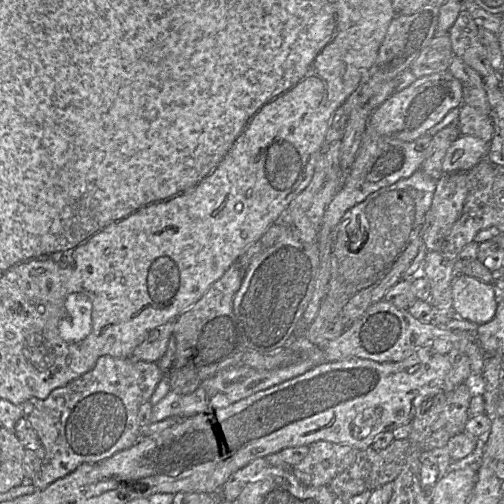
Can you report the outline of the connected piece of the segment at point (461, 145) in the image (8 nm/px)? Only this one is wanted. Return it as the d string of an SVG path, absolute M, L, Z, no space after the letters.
M460 135L448 148L443 161L443 173L468 171L487 159L489 143L471 135Z

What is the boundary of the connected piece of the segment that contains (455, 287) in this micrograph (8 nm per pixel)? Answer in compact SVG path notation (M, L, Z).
M459 275L452 281L451 291L453 308L462 319L481 325L494 317L497 295L491 283Z

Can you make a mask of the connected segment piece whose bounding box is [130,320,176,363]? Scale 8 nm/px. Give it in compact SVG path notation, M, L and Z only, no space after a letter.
M175 320L169 321L150 331L144 341L135 348L130 358L137 361L157 363L167 350L175 323Z

